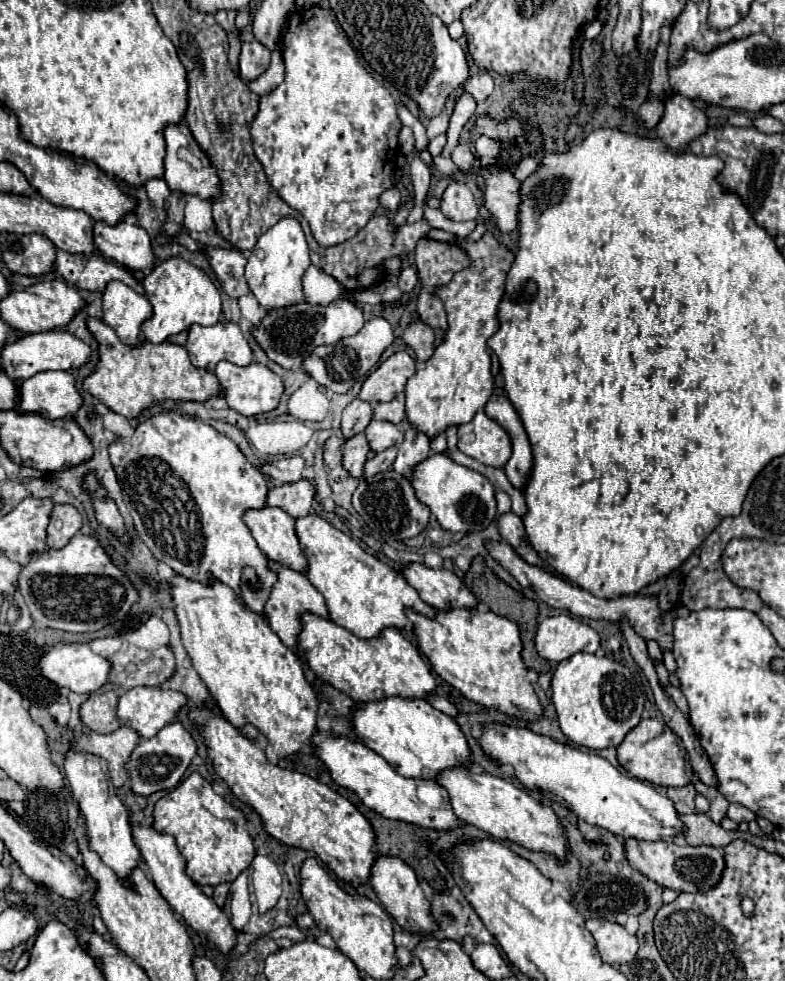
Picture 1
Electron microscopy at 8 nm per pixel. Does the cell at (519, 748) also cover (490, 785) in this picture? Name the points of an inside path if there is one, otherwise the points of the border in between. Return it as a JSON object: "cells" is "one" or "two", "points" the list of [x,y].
{"cells":"two","points":[[513,780],[519,787],[533,793]]}

